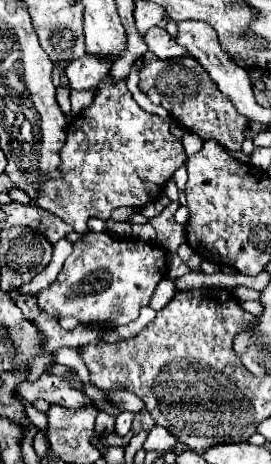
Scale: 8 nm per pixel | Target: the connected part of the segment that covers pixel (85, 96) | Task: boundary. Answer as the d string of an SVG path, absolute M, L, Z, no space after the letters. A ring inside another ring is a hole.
M72 90L70 100L72 100L72 114L78 114L92 104L94 90L86 90L86 92L84 90Z

